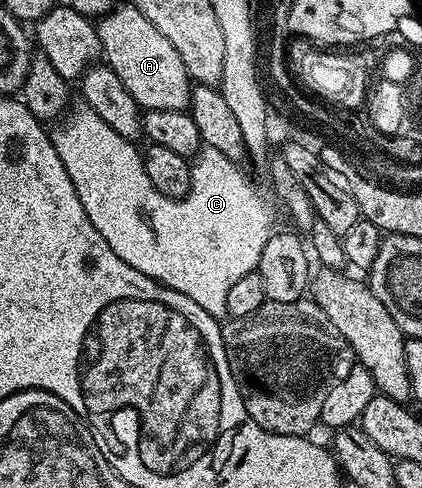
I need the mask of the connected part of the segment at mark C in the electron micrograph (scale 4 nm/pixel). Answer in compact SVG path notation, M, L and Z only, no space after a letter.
M84 105L75 107L60 120L61 128L57 132L54 130L51 138L55 153L59 153L59 161L63 161L67 169L71 185L75 185L75 193L79 193L79 201L83 201L87 217L91 217L91 225L103 233L103 241L107 241L107 245L111 245L115 254L123 257L131 269L139 269L139 273L164 287L183 293L183 297L191 297L195 305L203 305L207 313L219 321L224 320L231 285L257 269L263 245L267 245L270 235L274 234L273 215L269 212L270 200L261 196L260 189L237 168L240 166L234 160L219 153L219 149L207 146L202 146L192 160L189 192L181 199L163 197L163 193L159 193L159 189L155 189L147 178L139 147L137 151L138 144L132 139L119 137L119 133L115 133L107 121L100 119L95 109Z

